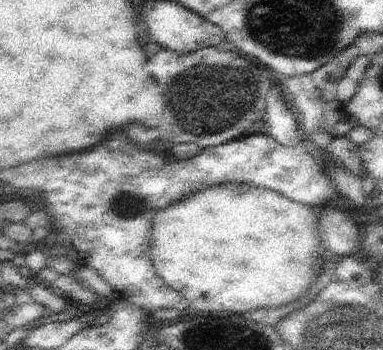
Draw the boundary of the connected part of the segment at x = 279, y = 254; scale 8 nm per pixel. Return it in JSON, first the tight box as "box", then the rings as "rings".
{"box":[151,183,329,315],"rings":[[[227,183],[227,185],[217,185],[215,187],[205,187],[189,197],[171,203],[163,211],[159,211],[153,217],[153,227],[151,227],[151,261],[155,266],[157,275],[163,279],[163,283],[178,291],[191,305],[192,310],[201,311],[205,315],[214,315],[219,311],[231,311],[231,313],[241,315],[246,311],[257,311],[257,309],[279,309],[289,303],[295,303],[297,299],[305,297],[313,283],[317,281],[317,275],[321,273],[321,265],[325,263],[329,255],[328,249],[323,245],[321,231],[319,231],[319,210],[312,206],[293,201],[277,191],[267,189],[267,187],[248,186],[247,183]]]}

